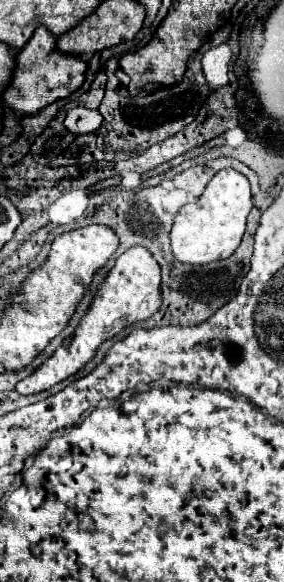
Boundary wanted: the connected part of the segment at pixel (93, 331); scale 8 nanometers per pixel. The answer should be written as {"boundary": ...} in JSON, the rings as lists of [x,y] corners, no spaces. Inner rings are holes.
{"boundary":[[[130,248],[126,250],[118,260],[116,266],[106,276],[104,284],[100,286],[100,292],[96,294],[94,302],[90,304],[90,310],[82,318],[72,342],[66,342],[62,348],[54,352],[52,358],[48,358],[34,374],[24,378],[16,384],[18,394],[30,396],[44,390],[50,390],[58,382],[74,376],[80,372],[90,360],[94,360],[98,348],[118,336],[126,326],[132,326],[136,322],[148,320],[152,314],[156,314],[162,306],[162,290],[160,290],[160,268],[158,262],[152,258],[152,254],[146,248]]]}

